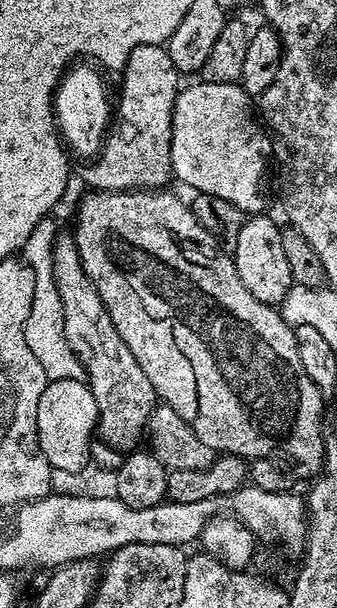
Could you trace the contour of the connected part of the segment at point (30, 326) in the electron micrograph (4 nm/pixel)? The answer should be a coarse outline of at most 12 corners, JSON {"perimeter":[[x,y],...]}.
{"perimeter":[[45,219],[30,231],[22,260],[34,271],[26,347],[49,381],[81,380],[84,369],[64,334]]}

